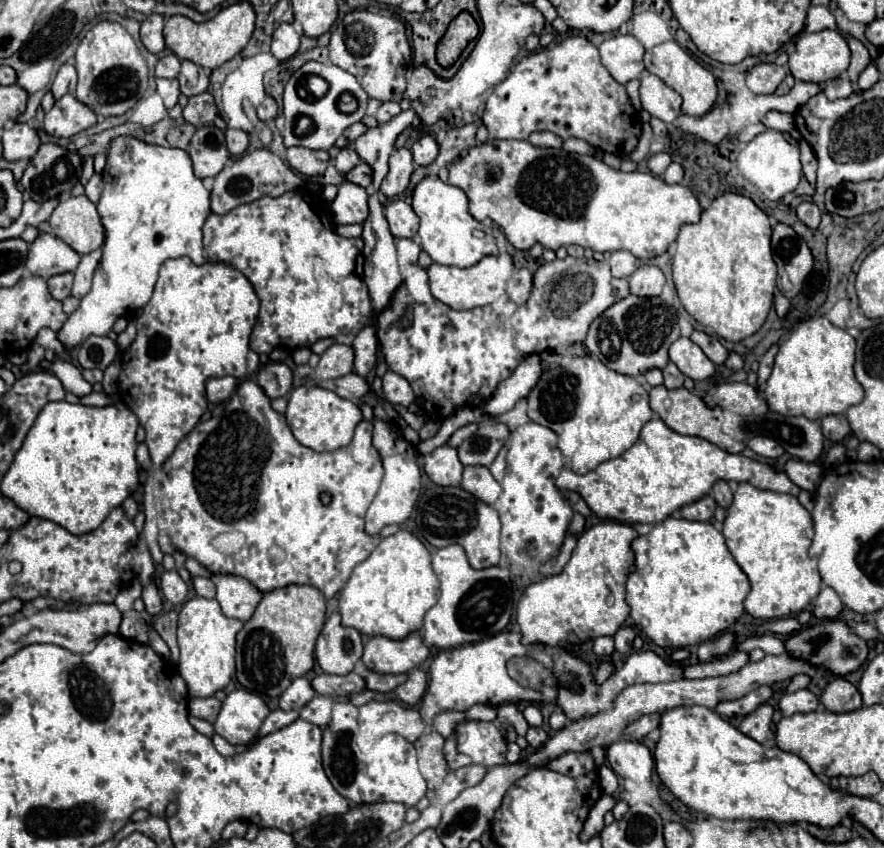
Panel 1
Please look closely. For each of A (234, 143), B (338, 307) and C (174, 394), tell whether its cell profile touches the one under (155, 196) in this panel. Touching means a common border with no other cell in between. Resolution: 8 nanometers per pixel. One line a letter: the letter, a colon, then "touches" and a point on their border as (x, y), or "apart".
A: apart
B: touches (202, 237)
C: touches (162, 264)

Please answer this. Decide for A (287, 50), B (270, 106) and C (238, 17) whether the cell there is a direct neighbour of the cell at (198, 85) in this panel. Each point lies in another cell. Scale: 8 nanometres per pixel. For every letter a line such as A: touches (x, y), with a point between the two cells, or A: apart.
A: apart
B: apart
C: touches (194, 62)

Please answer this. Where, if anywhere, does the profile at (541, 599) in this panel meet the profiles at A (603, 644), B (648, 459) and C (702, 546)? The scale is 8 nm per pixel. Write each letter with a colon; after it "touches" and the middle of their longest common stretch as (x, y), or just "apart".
A: touches (601, 635)
B: touches (615, 520)
C: touches (628, 576)

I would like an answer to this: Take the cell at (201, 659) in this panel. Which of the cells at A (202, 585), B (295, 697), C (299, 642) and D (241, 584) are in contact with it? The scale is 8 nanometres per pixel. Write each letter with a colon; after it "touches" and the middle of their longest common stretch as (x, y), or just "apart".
A: touches (204, 597)
B: apart
C: touches (236, 651)
D: touches (227, 615)

